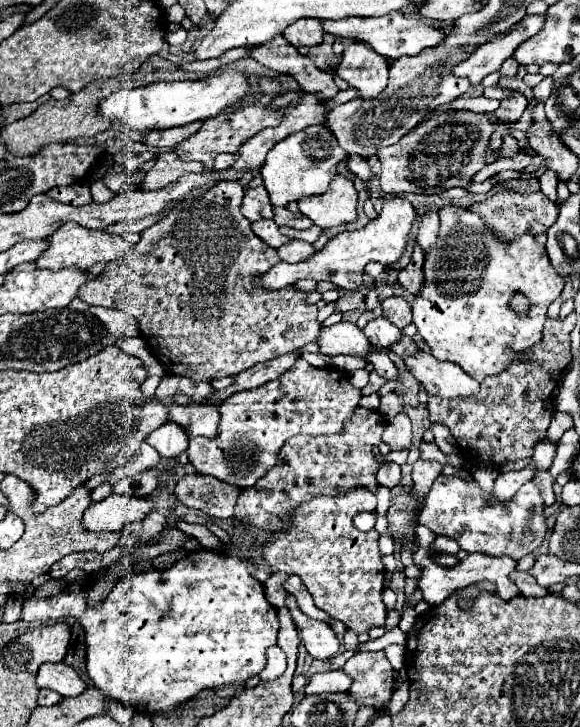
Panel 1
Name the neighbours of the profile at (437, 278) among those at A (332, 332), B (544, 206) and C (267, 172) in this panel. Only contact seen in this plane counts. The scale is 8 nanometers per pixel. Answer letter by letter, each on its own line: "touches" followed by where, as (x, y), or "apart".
A: apart
B: touches (495, 234)
C: apart

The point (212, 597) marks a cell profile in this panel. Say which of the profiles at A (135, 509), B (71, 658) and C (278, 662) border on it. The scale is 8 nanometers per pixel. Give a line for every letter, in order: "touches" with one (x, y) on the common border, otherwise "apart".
A: apart
B: touches (86, 652)
C: touches (266, 658)

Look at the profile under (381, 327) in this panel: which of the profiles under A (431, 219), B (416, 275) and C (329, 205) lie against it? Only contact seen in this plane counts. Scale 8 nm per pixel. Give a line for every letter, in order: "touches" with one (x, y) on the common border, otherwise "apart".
A: apart
B: apart
C: apart

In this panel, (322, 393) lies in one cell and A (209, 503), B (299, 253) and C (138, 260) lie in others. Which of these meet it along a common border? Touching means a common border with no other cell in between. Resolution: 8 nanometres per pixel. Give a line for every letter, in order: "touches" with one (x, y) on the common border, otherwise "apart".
A: touches (219, 479)
B: apart
C: touches (264, 382)

